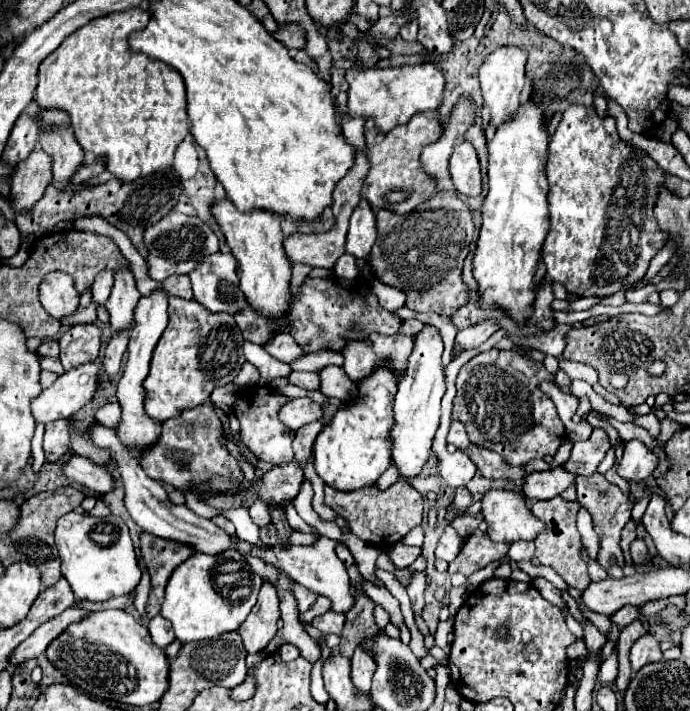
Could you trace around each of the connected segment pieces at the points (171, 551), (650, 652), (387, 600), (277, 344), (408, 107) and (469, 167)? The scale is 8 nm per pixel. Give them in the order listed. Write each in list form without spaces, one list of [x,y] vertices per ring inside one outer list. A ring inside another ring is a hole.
[[[148,532],[140,534],[140,550],[150,574],[150,596],[148,596],[146,612],[148,618],[152,618],[160,612],[160,606],[164,602],[164,588],[170,574],[176,570],[176,566],[188,560],[196,550],[188,544],[156,538]]]
[[[644,634],[642,638],[638,638],[634,642],[634,646],[630,648],[630,662],[632,662],[634,672],[638,672],[642,666],[646,666],[650,662],[658,662],[660,658],[662,658],[660,644],[650,634]]]
[[[364,582],[364,592],[374,600],[374,602],[378,602],[384,610],[388,610],[388,614],[390,614],[390,620],[392,620],[392,624],[396,624],[398,628],[400,628],[400,640],[404,642],[404,644],[408,644],[410,642],[410,632],[406,630],[406,626],[404,626],[404,618],[402,618],[402,612],[400,612],[400,604],[398,604],[398,600],[386,590],[386,588],[376,588],[372,582]]]
[[[280,332],[276,334],[274,338],[270,338],[266,344],[262,344],[262,348],[274,356],[276,360],[282,360],[282,362],[292,362],[294,358],[298,358],[302,354],[300,346],[294,342],[294,338],[288,334],[288,332]]]
[[[434,62],[400,68],[370,68],[362,72],[348,68],[346,80],[350,84],[346,114],[350,118],[374,118],[374,124],[380,132],[390,132],[396,124],[404,124],[418,112],[438,110],[444,102],[446,78]]]
[[[462,142],[450,156],[450,176],[460,194],[478,196],[482,190],[482,176],[478,156],[470,142]]]

